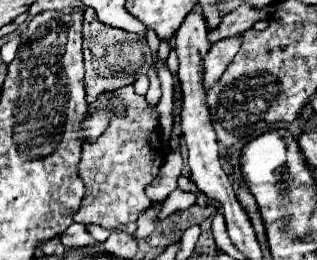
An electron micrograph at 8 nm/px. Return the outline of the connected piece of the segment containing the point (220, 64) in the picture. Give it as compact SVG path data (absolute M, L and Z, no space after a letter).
M229 37L229 39L221 39L217 41L215 45L211 45L209 53L205 55L203 59L203 69L205 69L205 75L203 75L203 89L211 89L219 77L223 75L223 71L227 69L227 65L233 61L233 57L237 55L239 51L239 37Z

